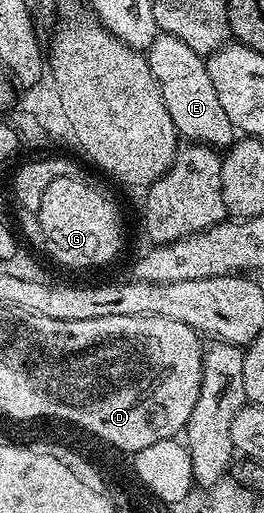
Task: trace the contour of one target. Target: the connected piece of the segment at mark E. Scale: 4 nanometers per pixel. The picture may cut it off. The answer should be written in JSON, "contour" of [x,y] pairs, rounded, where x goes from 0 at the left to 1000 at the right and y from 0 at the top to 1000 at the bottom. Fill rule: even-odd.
{"contour":[[[621,64],[595,66],[587,80],[557,94],[557,113],[674,265],[811,290],[871,288],[890,277],[890,253],[814,181],[780,117],[739,103],[739,96],[678,80],[678,72]]]}

